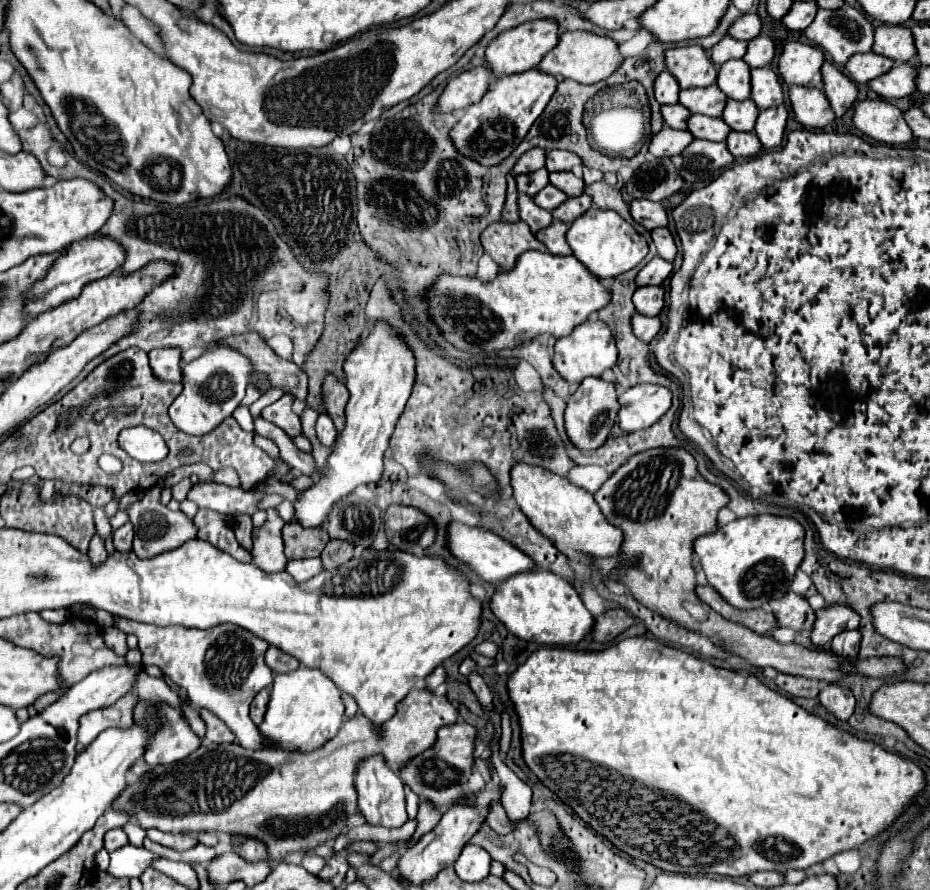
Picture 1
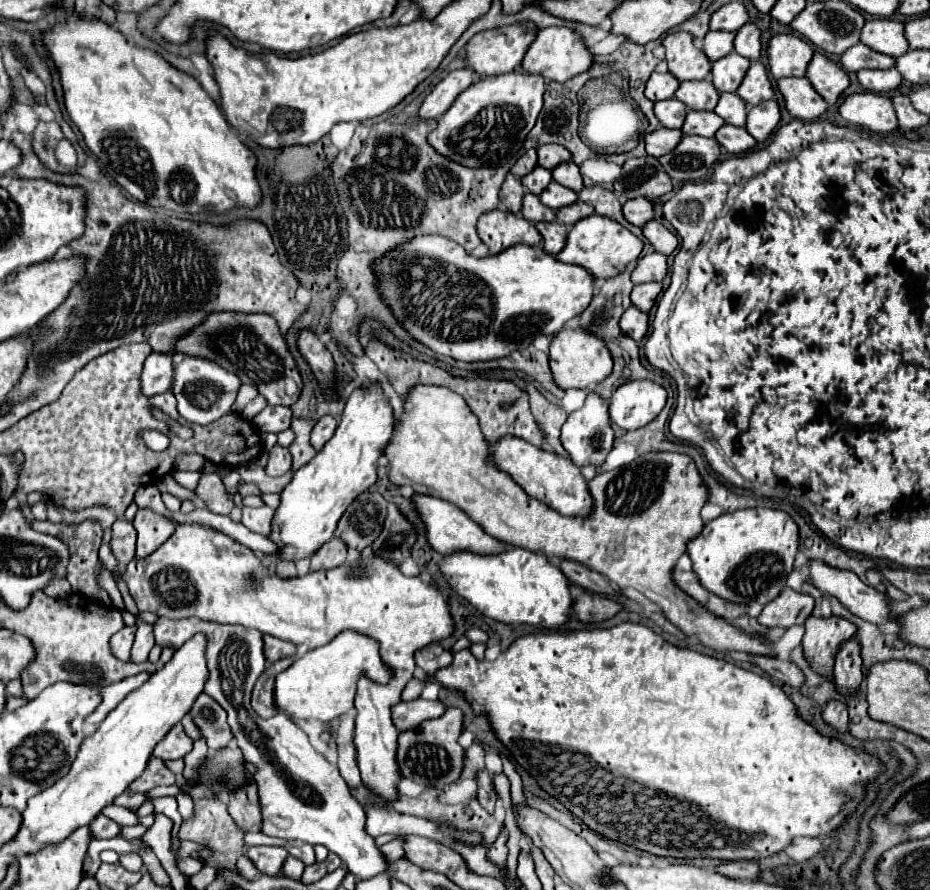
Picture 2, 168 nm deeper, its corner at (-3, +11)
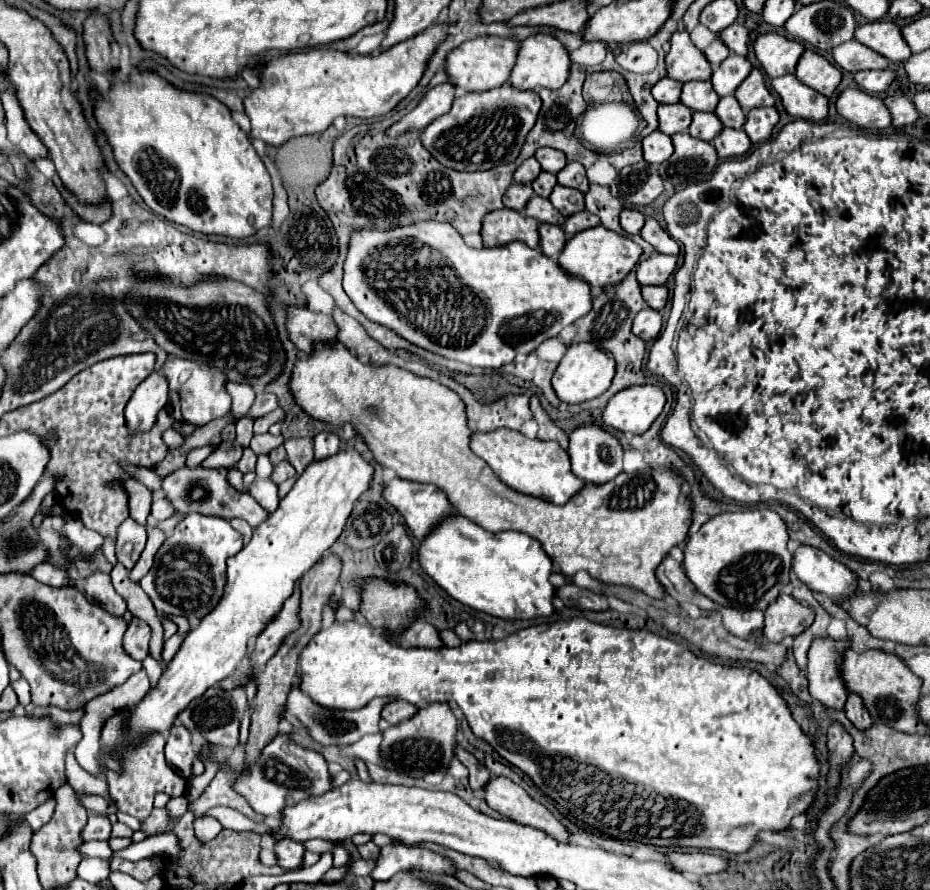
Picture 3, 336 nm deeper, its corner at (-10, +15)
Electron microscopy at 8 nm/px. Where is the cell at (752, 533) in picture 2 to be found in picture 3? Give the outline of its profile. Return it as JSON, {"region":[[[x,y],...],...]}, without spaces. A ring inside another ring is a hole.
{"region":[[[772,510],[724,512],[712,516],[684,548],[684,570],[698,592],[724,608],[766,610],[788,584],[792,554],[786,548],[788,530]]]}

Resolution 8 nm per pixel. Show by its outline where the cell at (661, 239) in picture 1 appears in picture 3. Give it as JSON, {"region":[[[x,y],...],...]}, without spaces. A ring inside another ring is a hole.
{"region":[[[646,218],[642,230],[640,230],[640,236],[654,246],[656,252],[660,254],[672,254],[672,256],[678,256],[680,252],[680,246],[676,244],[676,240],[672,240],[672,236],[668,236],[666,230],[660,228],[660,224],[654,220],[654,218]]]}

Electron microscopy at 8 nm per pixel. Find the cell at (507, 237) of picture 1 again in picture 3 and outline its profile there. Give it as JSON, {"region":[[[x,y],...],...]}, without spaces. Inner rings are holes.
{"region":[[[510,208],[494,210],[494,212],[488,212],[482,220],[482,240],[484,240],[484,246],[488,248],[504,246],[518,240],[536,250],[540,244],[538,222]]]}

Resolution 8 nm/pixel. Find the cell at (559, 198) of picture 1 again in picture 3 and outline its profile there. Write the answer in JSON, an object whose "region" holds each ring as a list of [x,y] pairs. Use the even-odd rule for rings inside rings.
{"region":[[[560,184],[552,190],[550,202],[554,204],[554,208],[556,208],[564,218],[568,218],[568,216],[584,210],[584,194],[578,192],[578,190],[572,190],[572,188],[564,188],[564,186],[560,186]]]}

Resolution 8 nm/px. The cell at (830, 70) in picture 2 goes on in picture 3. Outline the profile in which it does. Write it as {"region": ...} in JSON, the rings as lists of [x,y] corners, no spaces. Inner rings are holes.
{"region":[[[806,50],[800,56],[794,76],[824,96],[832,96],[842,80],[842,72],[814,50]]]}

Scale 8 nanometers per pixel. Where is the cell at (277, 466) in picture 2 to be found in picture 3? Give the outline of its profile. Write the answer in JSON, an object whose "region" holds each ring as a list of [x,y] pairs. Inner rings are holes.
{"region":[[[286,460],[286,462],[280,462],[280,464],[276,464],[276,466],[274,466],[272,480],[274,480],[276,484],[280,484],[280,482],[284,482],[284,480],[292,478],[292,476],[296,476],[296,470],[292,468],[292,464],[290,464],[288,460]]]}

